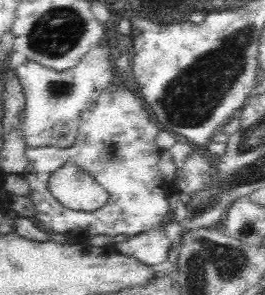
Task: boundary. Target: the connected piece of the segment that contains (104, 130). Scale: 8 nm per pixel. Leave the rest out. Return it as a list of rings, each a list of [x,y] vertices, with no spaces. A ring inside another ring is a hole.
[[[119,83],[112,84],[81,114],[76,140],[71,147],[25,149],[25,157],[30,162],[21,176],[29,185],[31,194],[28,197],[34,205],[33,221],[71,238],[95,235],[112,238],[126,235],[129,238],[149,231],[163,221],[172,190],[166,187],[157,168],[161,151],[156,144],[159,128],[139,97]],[[67,164],[87,172],[107,192],[108,200],[103,207],[85,213],[63,207],[55,199],[49,190],[50,175]]]

